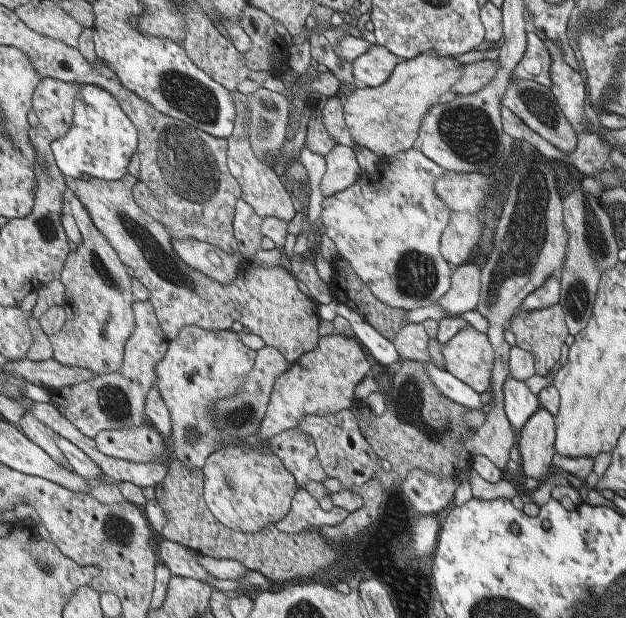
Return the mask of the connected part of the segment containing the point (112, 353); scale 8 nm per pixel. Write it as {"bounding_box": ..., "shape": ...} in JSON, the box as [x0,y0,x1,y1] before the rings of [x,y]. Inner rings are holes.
{"bounding_box":[49,188,136,377],"shape":[[[70,188],[66,198],[67,212],[74,216],[83,240],[69,254],[63,272],[62,282],[67,288],[67,309],[70,313],[67,325],[63,331],[49,335],[49,339],[59,362],[86,368],[92,372],[93,377],[99,377],[101,374],[118,372],[122,368],[128,339],[133,335],[133,328],[136,328],[131,308],[131,280],[122,261],[115,256],[116,250],[96,227],[84,203]],[[125,326],[129,326],[129,332],[123,330]]]}

